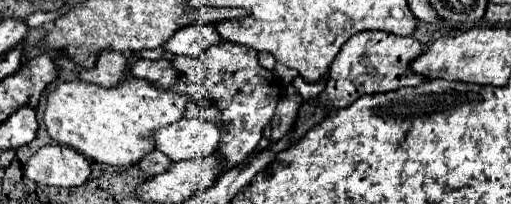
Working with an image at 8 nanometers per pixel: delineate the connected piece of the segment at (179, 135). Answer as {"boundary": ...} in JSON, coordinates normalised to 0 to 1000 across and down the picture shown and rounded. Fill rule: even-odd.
{"boundary":[[[360,574],[325,632],[309,632],[301,691],[305,730],[313,730],[337,789],[360,789],[419,760],[431,672],[431,623],[415,593]]]}

